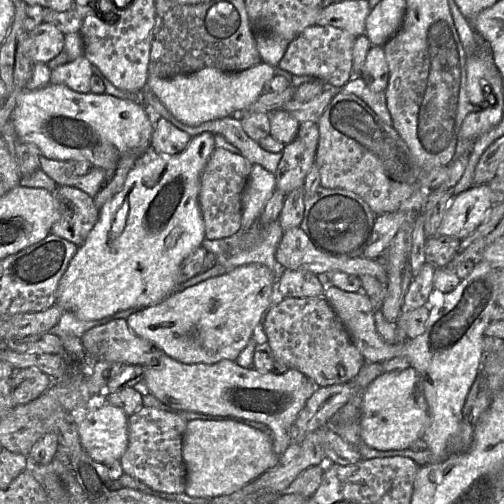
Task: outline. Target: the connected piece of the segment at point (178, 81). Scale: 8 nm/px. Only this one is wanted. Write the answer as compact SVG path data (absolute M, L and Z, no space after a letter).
M261 62L240 72L225 72L208 67L195 73L159 78L150 75L147 87L180 122L189 126L232 116L247 108L263 93L264 85L275 75L275 67Z

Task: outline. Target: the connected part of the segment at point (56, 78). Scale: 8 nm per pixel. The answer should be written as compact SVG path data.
M84 55L52 69L50 84L65 85L76 92L89 93L93 75L92 63Z

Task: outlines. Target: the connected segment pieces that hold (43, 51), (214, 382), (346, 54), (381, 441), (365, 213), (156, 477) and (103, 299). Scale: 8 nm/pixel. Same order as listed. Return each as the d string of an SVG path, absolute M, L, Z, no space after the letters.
M42 23L29 32L32 60L36 64L48 64L64 50L65 38L55 25Z
M166 354L161 355L155 366L144 367L143 380L149 393L175 411L190 411L211 416L234 416L264 423L271 429L274 450L280 457L290 445L287 434L289 427L316 389L311 380L294 369L277 375L272 372L257 371L254 368L243 368L230 360L221 360L215 364L184 364Z
M313 25L305 28L292 40L278 63L278 68L293 75L305 75L333 87L343 87L354 75L352 49L356 37L331 25Z
M409 367L400 373L382 373L371 382L362 393L359 432L362 441L370 448L379 451L404 450L413 442L423 438L429 425L429 409L418 372Z
M319 186L311 193L304 194L304 205L304 216L299 228L319 251L338 259L363 257L376 215L360 196L341 188Z
M142 406L128 418L128 447L120 459L127 474L155 491L179 494L186 487L182 456L183 435L188 421L176 412Z
M204 132L192 137L188 146L178 154L158 154L151 149L146 151L129 172L123 188L100 208L96 225L89 233L85 242L78 247L76 254L70 261L65 273L59 281L56 293L56 304L63 307L66 312L73 313L80 320L93 321L101 320L119 311L130 308L146 308L153 306L175 292L179 286L179 271L181 264L196 248L202 245L202 241L205 238L205 225L200 211L198 197L202 173L215 148L214 134Z

